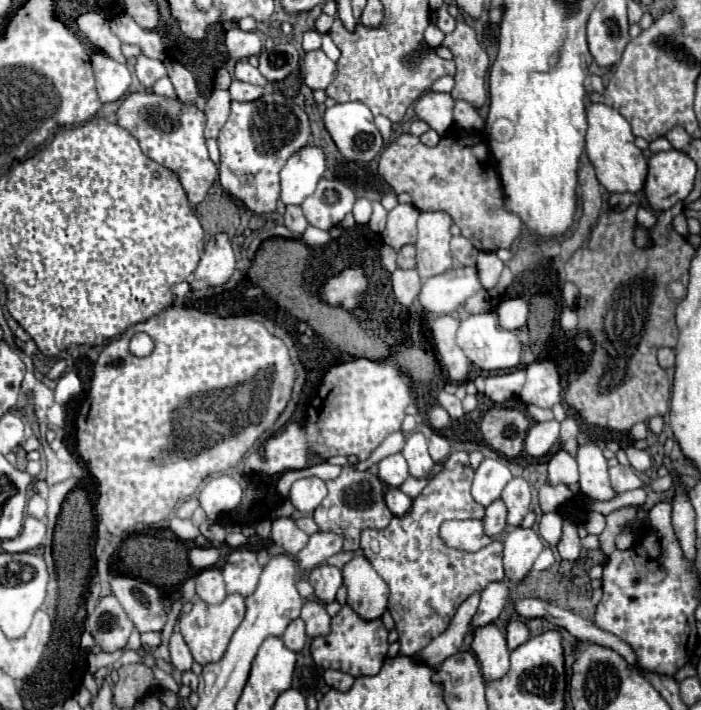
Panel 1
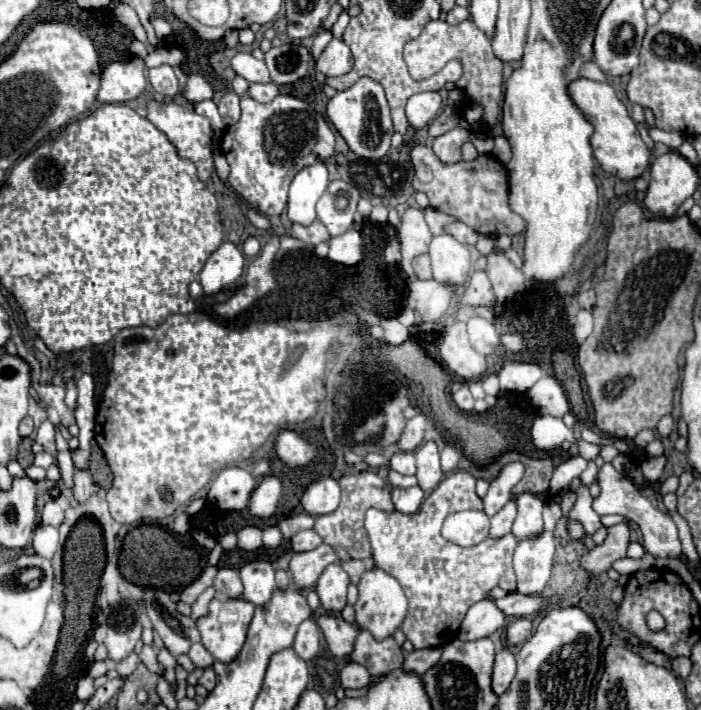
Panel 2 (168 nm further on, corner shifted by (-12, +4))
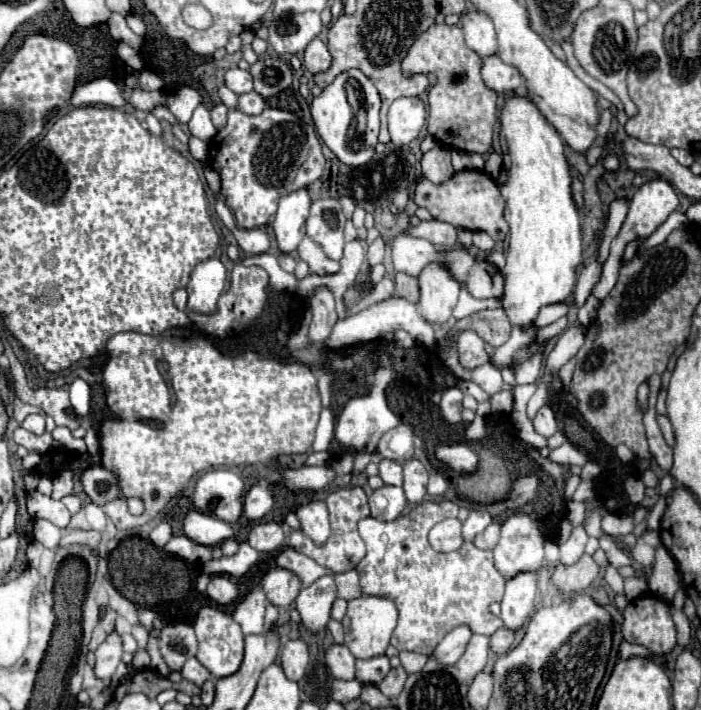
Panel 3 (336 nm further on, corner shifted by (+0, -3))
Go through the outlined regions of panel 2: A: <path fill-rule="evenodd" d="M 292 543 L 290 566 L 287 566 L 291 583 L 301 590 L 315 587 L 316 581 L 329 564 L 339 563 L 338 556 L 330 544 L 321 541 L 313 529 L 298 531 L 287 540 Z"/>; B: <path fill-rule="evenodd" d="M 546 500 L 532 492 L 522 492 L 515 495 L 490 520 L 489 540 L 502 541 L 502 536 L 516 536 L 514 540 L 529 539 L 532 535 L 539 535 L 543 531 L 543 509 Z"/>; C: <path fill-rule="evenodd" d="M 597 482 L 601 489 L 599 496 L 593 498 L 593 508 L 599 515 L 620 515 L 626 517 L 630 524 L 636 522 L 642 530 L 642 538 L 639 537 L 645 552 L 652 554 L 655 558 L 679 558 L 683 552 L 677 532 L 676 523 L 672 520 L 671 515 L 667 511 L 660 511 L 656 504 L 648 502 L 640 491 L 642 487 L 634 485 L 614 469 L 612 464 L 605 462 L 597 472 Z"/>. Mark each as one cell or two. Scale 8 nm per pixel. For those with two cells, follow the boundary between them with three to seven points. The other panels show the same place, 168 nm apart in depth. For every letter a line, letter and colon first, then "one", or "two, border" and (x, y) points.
A: two, border (321, 541), (312, 549), (292, 553)
B: two, border (514, 498), (516, 515), (510, 528), (510, 535)
C: one

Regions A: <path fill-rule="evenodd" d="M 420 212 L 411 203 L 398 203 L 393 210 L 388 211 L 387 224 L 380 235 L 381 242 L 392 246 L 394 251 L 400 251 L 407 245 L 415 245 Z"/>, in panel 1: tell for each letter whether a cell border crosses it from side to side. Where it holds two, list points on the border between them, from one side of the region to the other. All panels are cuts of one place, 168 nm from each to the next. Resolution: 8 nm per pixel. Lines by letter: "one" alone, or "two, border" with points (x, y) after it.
A: one

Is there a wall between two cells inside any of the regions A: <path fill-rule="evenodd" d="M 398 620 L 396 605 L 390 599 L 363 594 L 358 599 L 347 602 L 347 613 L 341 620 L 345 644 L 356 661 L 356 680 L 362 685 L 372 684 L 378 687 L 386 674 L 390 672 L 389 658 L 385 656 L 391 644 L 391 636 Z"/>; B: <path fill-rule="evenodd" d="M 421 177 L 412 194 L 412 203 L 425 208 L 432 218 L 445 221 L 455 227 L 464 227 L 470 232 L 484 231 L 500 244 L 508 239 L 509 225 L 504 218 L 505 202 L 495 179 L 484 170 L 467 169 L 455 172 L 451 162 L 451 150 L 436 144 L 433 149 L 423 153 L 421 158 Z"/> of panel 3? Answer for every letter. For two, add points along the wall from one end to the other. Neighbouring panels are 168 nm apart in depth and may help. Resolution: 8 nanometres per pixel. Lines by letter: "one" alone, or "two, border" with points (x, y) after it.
A: two, border (384, 656), (377, 655), (357, 660)
B: two, border (454, 171), (439, 184), (421, 177)

